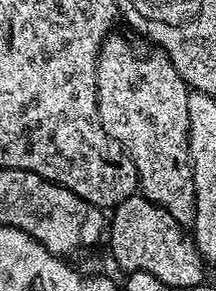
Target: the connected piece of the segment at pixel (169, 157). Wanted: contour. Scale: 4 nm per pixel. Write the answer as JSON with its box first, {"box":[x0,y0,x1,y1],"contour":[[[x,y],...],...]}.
{"box":[96,33,196,225],"contour":[[[113,33],[100,46],[100,60],[96,66],[96,100],[98,101],[98,117],[113,141],[113,144],[124,143],[123,150],[136,168],[138,185],[145,199],[156,203],[174,221],[185,225],[196,221],[196,190],[194,189],[194,173],[192,158],[188,152],[188,96],[190,88],[184,78],[174,69],[170,57],[165,51],[151,49],[147,51],[136,43],[131,43],[124,35]]]}

